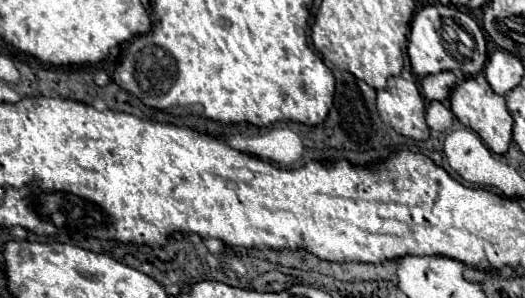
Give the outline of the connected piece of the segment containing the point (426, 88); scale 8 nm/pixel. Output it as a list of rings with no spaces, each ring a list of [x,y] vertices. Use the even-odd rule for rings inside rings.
[[[439,72],[439,74],[431,74],[421,78],[421,88],[423,88],[423,96],[431,102],[431,100],[439,100],[443,104],[447,104],[449,94],[455,86],[455,76],[453,72]]]

